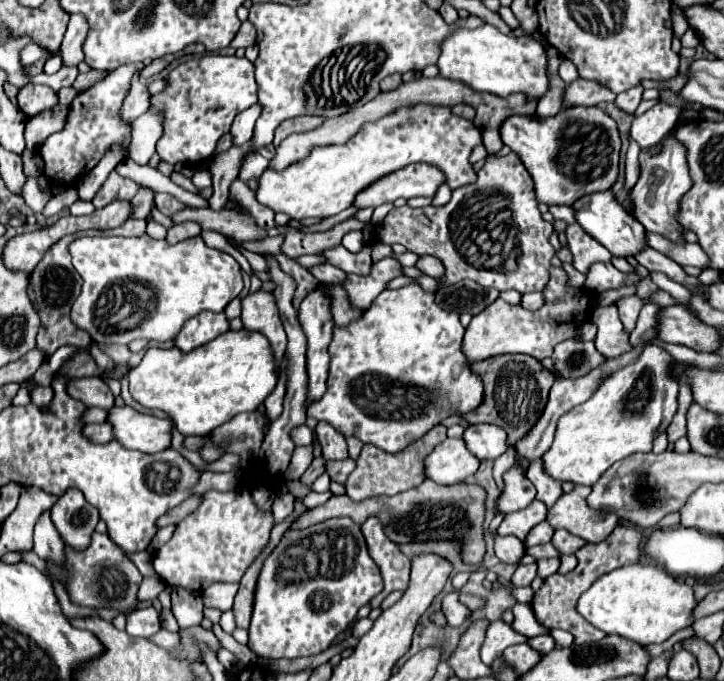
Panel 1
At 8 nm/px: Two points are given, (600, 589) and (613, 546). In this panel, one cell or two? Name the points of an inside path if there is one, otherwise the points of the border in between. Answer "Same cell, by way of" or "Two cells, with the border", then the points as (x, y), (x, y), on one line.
Two cells, with the border (606, 635), (603, 631), (590, 625), (576, 611), (578, 599), (585, 590), (591, 587), (595, 580), (599, 579), (599, 576), (639, 561)

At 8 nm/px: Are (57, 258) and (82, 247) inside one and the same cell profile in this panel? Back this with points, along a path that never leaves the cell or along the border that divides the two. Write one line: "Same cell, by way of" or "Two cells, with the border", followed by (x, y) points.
Two cells, with the border (78, 235), (68, 245), (68, 255), (71, 255), (73, 266), (80, 274), (82, 290), (80, 296), (72, 305), (70, 317), (75, 326), (88, 332)

